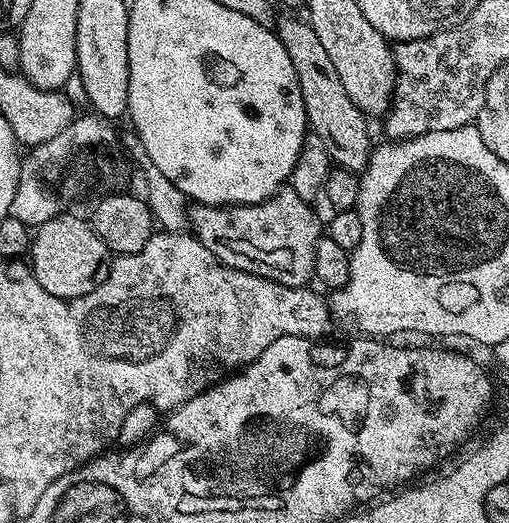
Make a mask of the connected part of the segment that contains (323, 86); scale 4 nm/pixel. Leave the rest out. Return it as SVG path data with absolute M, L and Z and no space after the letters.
M283 16L278 18L277 32L285 47L285 52L289 54L289 59L293 63L293 71L297 71L297 83L301 83L301 99L305 99L305 115L310 132L315 133L325 144L332 162L338 168L345 169L348 172L361 173L371 157L373 148L373 140L371 141L367 127L368 118L357 107L357 103L353 103L353 99L349 99L349 94L345 92L345 87L341 84L337 70L333 68L333 59L329 59L321 39L317 39L317 31L313 31L313 27L302 16Z

